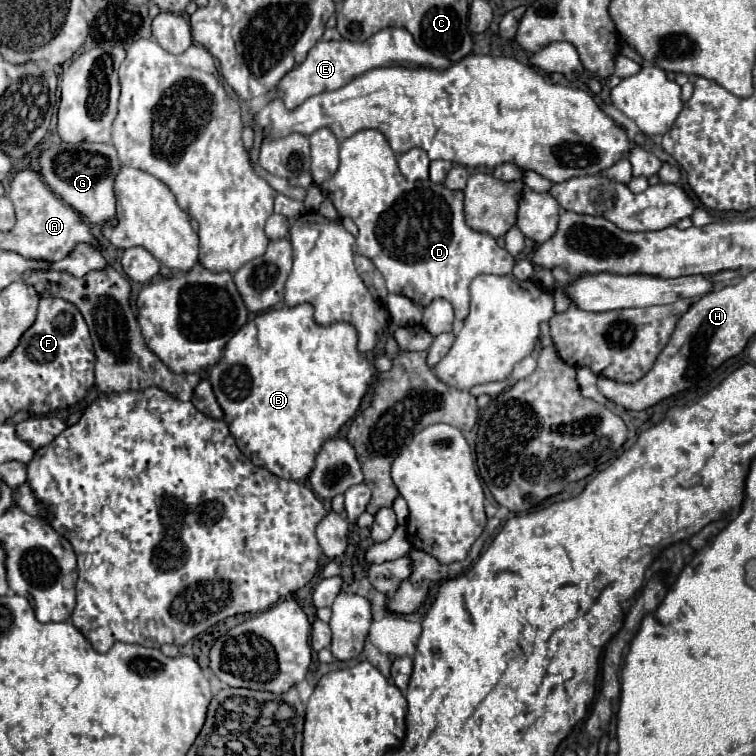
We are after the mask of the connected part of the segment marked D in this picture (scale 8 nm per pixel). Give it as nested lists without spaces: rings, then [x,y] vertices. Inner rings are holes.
[[[361,130],[341,142],[341,164],[335,176],[321,184],[321,190],[335,204],[339,218],[349,216],[357,224],[359,234],[355,242],[355,252],[371,256],[375,266],[383,272],[389,292],[415,300],[419,308],[427,308],[433,300],[443,298],[453,304],[455,318],[463,322],[469,312],[469,284],[475,276],[512,276],[505,274],[511,274],[515,258],[505,248],[501,248],[491,234],[467,226],[463,212],[463,192],[449,190],[447,186],[433,184],[431,180],[409,182],[399,172],[395,152],[391,150],[391,146],[379,130]]]

